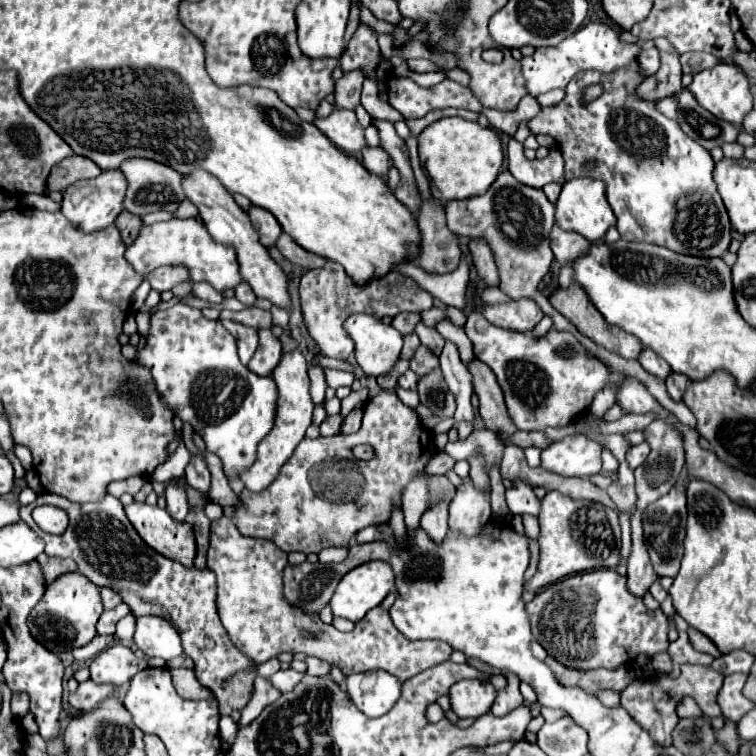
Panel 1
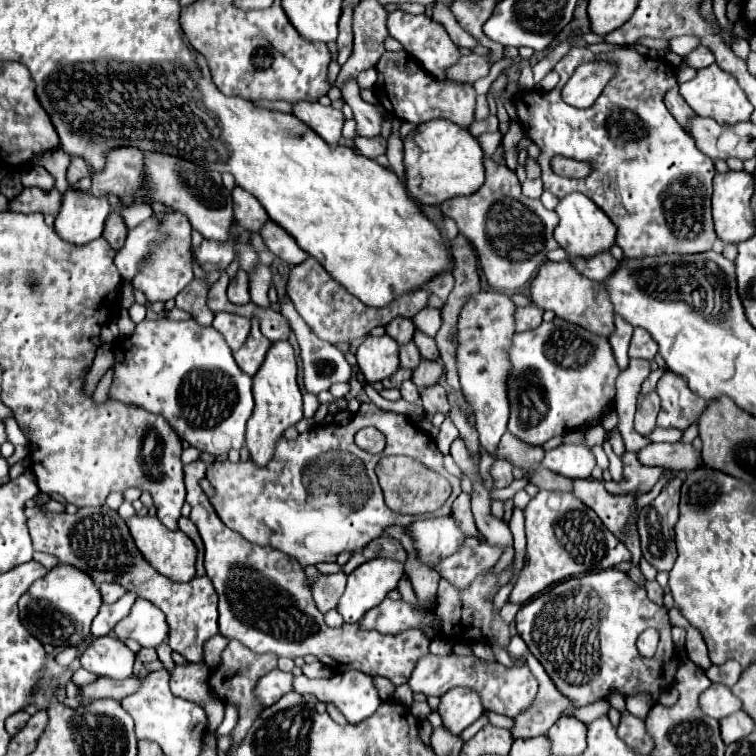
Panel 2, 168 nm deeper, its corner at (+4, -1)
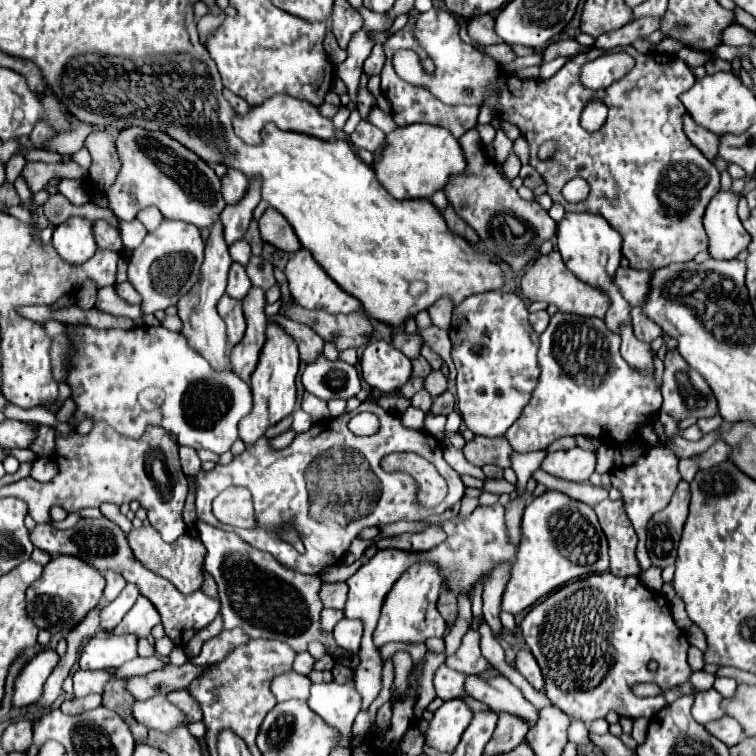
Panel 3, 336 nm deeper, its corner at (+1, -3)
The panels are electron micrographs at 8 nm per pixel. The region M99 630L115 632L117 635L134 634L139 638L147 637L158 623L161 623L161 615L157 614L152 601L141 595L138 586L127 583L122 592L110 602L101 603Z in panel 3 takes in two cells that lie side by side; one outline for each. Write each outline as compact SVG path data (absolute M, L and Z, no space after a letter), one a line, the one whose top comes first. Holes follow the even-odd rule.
M127 583L116 599L101 603L99 630L113 632L113 629L119 625L124 615L136 603L140 594L136 584Z
M140 594L113 632L117 635L134 634L146 638L158 623L161 623L161 615L157 614L152 601Z

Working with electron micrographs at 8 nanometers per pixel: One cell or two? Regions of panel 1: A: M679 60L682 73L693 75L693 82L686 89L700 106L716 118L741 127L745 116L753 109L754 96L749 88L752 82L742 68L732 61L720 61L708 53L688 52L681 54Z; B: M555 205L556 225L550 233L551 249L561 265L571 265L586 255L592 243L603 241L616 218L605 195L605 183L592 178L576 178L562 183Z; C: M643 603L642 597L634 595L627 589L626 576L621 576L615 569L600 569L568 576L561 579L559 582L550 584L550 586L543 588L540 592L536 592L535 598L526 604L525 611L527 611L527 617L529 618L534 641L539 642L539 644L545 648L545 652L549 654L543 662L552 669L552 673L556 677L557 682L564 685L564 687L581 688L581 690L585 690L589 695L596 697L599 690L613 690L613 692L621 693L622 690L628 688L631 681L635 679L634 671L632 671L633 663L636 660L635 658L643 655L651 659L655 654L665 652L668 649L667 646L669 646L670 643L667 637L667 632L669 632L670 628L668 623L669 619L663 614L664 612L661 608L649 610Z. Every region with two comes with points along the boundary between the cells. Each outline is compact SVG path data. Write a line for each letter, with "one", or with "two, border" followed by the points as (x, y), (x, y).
A: two, border (720, 61), (717, 61), (711, 67), (697, 71), (693, 75)
B: two, border (556, 225), (583, 235), (592, 242)
C: two, border (548, 655), (564, 665), (575, 669), (605, 668), (614, 670), (626, 664), (631, 667)

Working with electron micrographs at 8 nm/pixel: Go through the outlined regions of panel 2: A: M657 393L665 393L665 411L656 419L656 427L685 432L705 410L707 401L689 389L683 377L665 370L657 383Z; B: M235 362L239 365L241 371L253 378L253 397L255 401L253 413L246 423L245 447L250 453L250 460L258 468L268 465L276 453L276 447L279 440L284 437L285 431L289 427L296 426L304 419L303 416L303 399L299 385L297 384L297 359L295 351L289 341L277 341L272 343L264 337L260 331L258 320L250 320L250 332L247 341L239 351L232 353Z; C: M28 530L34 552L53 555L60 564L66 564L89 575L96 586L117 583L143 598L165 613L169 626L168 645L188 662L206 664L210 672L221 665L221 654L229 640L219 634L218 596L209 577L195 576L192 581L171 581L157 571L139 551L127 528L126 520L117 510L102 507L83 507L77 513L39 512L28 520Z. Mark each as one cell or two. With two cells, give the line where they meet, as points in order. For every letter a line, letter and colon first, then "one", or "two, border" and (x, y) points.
A: one
B: two, border (272, 343), (264, 356), (265, 359), (253, 377)
C: two, border (218, 634), (211, 636), (204, 643), (204, 663)

